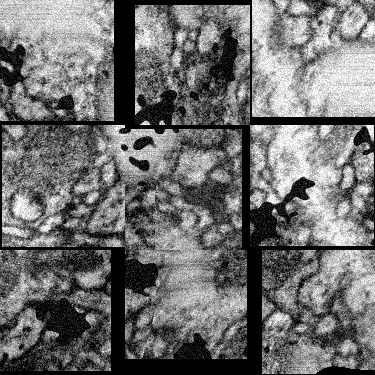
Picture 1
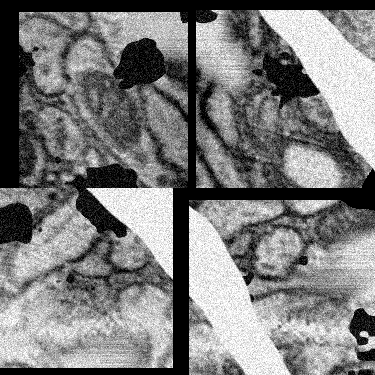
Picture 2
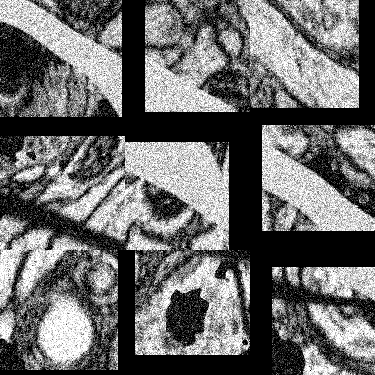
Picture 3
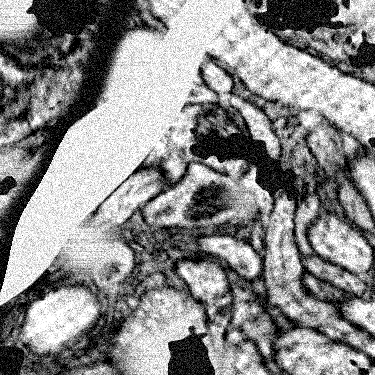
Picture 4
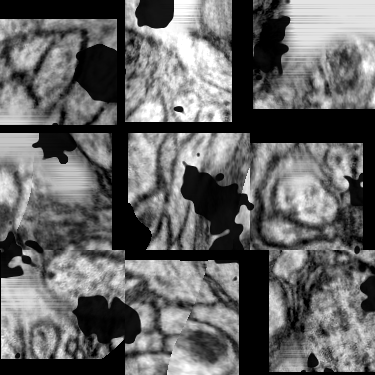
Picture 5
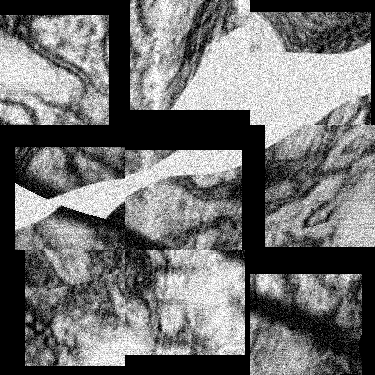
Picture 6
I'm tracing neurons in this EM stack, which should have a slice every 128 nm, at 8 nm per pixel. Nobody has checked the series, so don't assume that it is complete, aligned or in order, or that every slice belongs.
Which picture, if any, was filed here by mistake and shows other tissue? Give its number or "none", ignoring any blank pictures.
1

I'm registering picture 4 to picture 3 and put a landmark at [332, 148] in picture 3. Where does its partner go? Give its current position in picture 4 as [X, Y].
[316, 170]

